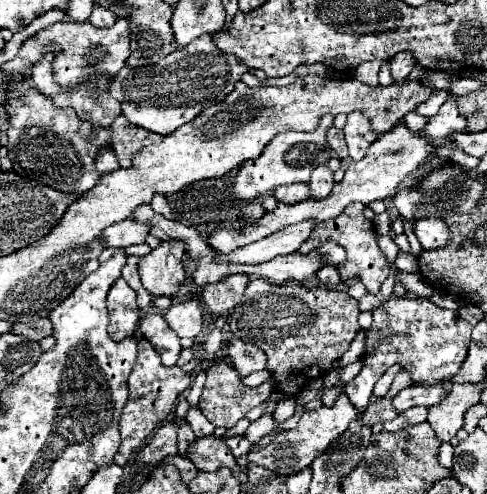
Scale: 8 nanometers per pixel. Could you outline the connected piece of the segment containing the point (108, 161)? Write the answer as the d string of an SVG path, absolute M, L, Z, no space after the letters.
M100 148L98 156L94 158L94 168L96 168L96 172L100 176L104 176L104 174L110 174L110 172L120 170L120 164L116 160L116 154L110 148Z

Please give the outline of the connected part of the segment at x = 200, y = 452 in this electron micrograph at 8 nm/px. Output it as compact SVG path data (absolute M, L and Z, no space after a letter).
M204 436L198 438L190 448L188 448L190 460L196 464L196 468L204 472L216 472L218 468L230 468L232 472L248 472L248 466L238 466L234 454L226 446L224 440L216 436Z

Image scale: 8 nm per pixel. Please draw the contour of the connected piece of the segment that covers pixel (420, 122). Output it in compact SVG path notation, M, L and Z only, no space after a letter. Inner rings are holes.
M412 111L407 114L403 120L406 126L408 126L416 136L422 136L422 128L428 119Z

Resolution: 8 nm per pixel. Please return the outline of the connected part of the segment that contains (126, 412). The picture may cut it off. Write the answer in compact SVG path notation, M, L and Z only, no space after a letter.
M146 338L138 340L138 360L134 364L134 372L128 378L128 402L122 410L120 418L120 434L122 444L118 454L114 456L114 462L122 468L128 468L134 464L138 450L144 448L148 438L154 434L154 430L160 426L160 422L166 420L166 416L172 412L176 398L190 388L190 374L183 372L178 366L166 367L161 363L161 358L156 348Z

